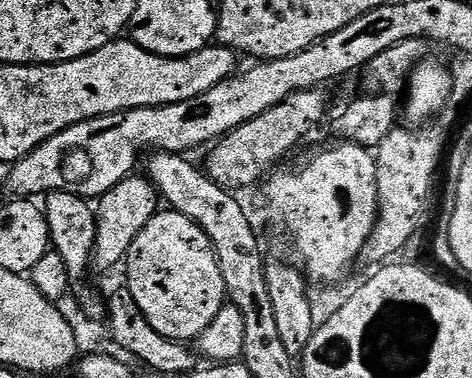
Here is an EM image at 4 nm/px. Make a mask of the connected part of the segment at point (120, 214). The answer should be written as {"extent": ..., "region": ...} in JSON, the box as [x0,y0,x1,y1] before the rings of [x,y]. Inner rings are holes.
{"extent":[94,174,159,269],"region":[[[141,174],[128,176],[119,182],[105,196],[96,201],[97,233],[95,234],[94,265],[99,269],[113,268],[122,263],[131,250],[131,242],[139,238],[139,230],[151,222],[151,218],[159,211],[159,193],[152,181]]]}

